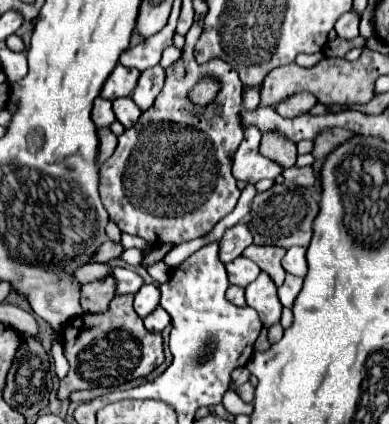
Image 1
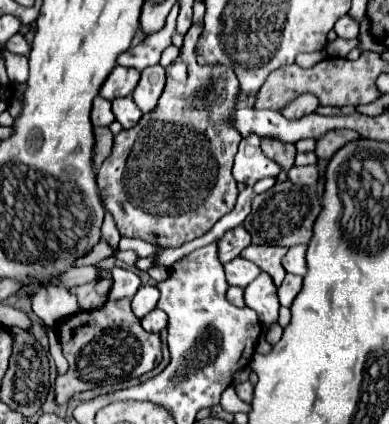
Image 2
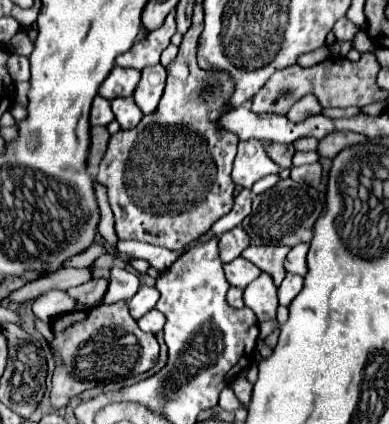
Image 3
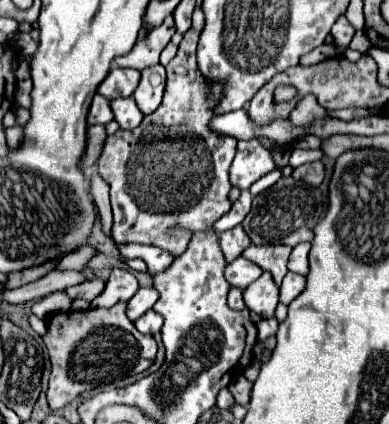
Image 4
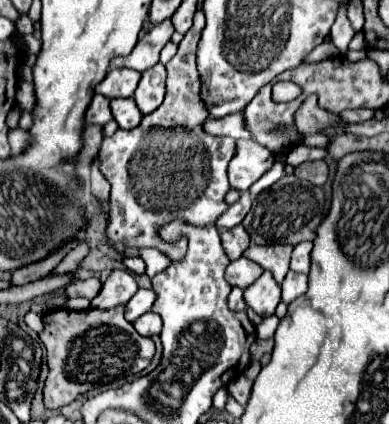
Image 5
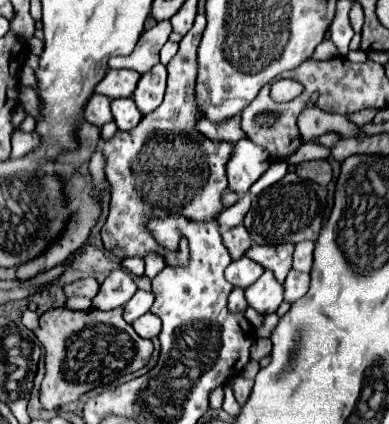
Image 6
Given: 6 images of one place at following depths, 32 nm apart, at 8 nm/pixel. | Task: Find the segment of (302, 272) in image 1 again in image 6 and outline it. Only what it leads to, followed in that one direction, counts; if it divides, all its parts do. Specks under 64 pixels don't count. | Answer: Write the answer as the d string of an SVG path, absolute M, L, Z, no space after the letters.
M312 240L298 242L296 250L294 250L292 268L300 270L300 272L310 272L312 270L312 262L314 262L314 242Z

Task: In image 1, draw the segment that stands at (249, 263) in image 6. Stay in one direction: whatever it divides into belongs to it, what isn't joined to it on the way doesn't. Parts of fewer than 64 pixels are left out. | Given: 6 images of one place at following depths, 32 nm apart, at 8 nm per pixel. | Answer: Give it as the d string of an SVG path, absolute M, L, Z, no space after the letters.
M238 256L230 264L226 264L226 272L228 272L230 284L236 284L240 288L246 288L250 282L254 282L258 278L260 268L252 260L248 260L244 256Z

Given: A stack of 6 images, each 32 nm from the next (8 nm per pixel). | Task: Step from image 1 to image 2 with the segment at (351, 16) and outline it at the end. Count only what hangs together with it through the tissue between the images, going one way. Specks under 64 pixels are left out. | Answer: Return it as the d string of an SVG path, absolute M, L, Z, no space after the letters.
M342 16L336 26L334 26L334 32L338 34L338 38L344 38L344 40L352 40L358 36L358 24L350 18L350 16Z

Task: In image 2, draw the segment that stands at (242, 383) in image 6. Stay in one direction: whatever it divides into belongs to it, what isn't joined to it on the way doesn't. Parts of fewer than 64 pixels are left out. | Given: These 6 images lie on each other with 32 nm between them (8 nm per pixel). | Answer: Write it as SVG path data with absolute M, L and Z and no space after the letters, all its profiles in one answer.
M240 382L240 384L234 386L234 390L236 390L236 394L238 394L240 400L244 400L246 404L252 402L252 390L254 390L254 386L250 382Z

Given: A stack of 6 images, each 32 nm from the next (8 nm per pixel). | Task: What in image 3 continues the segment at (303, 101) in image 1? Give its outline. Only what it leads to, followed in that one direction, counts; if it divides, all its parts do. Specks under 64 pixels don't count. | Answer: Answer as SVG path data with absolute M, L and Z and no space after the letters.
M308 94L308 96L300 98L300 100L298 100L298 102L296 102L296 104L290 108L290 112L286 114L286 118L298 124L298 122L304 122L306 118L316 116L316 114L322 114L322 106L318 104L316 96Z

